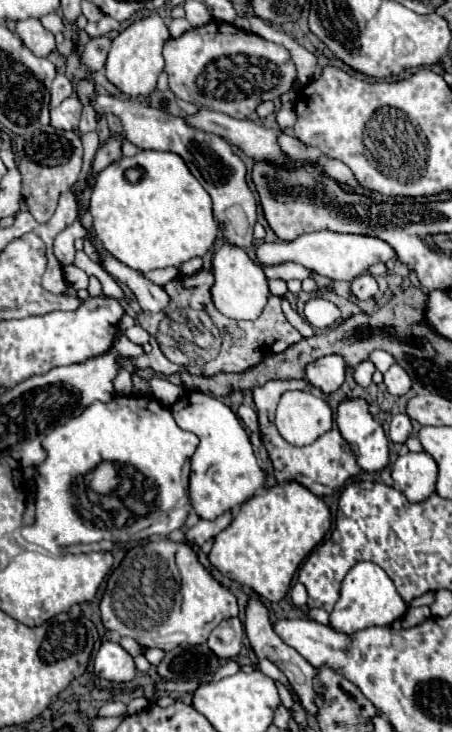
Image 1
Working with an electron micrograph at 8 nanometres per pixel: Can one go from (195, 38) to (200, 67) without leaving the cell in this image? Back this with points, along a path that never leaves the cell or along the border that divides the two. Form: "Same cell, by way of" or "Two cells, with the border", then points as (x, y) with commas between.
Same cell, by way of (188, 61)

